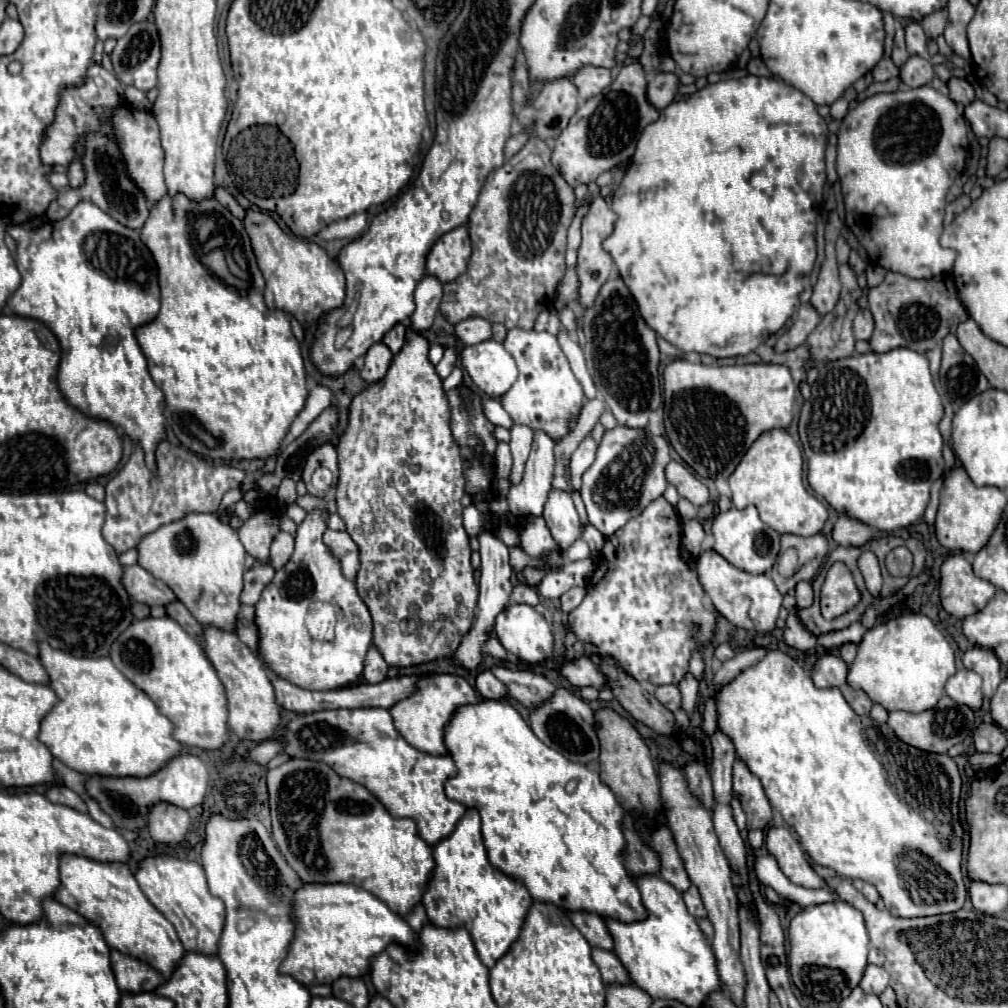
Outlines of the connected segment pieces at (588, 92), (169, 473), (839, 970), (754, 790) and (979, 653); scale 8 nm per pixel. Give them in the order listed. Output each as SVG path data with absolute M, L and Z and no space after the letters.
M587 65L587 67L581 67L579 71L575 71L573 81L579 87L581 99L589 99L611 85L611 71L603 69L603 67Z
M167 441L157 447L157 475L153 475L145 465L143 449L135 447L125 467L107 483L107 519L103 525L103 537L117 553L123 553L135 547L145 535L161 525L183 519L187 513L217 513L223 495L229 489L239 487L243 477L245 473L241 469L209 465L187 447L173 447Z
M845 901L805 907L789 927L789 971L797 989L817 1001L843 1001L867 967L869 935L861 911Z
M739 757L733 763L733 795L741 801L747 815L747 829L765 829L773 819L771 803L763 793L761 781Z
M973 647L963 653L963 663L967 669L975 671L983 679L983 695L991 697L1001 683L1001 669L999 669L999 659L991 649L983 647Z

